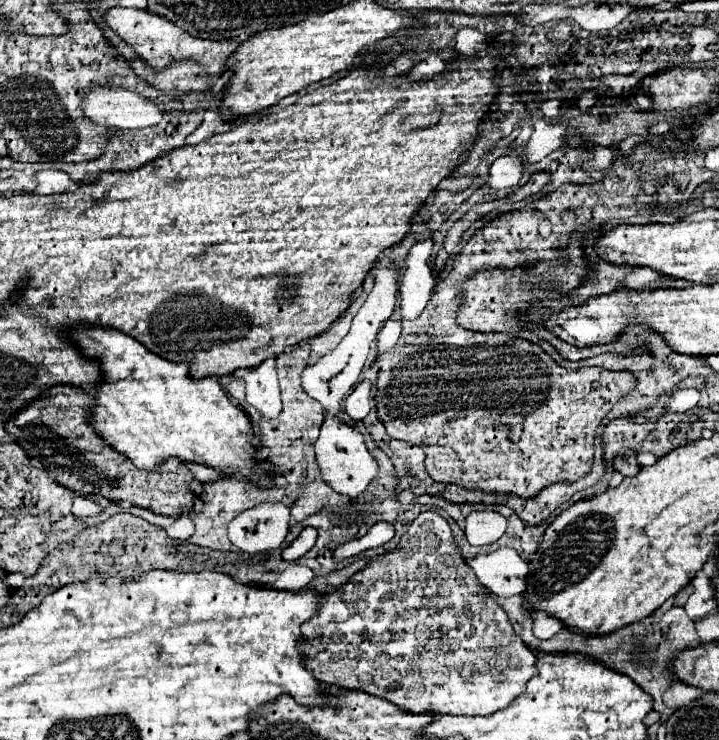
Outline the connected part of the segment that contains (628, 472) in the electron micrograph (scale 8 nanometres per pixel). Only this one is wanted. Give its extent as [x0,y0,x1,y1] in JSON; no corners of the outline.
[613,450,641,476]

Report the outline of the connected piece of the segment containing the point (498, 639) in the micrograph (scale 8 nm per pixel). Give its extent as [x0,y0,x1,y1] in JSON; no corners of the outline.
[301,510,537,716]

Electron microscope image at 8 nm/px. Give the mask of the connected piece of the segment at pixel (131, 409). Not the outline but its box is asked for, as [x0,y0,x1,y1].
[71,326,273,488]

